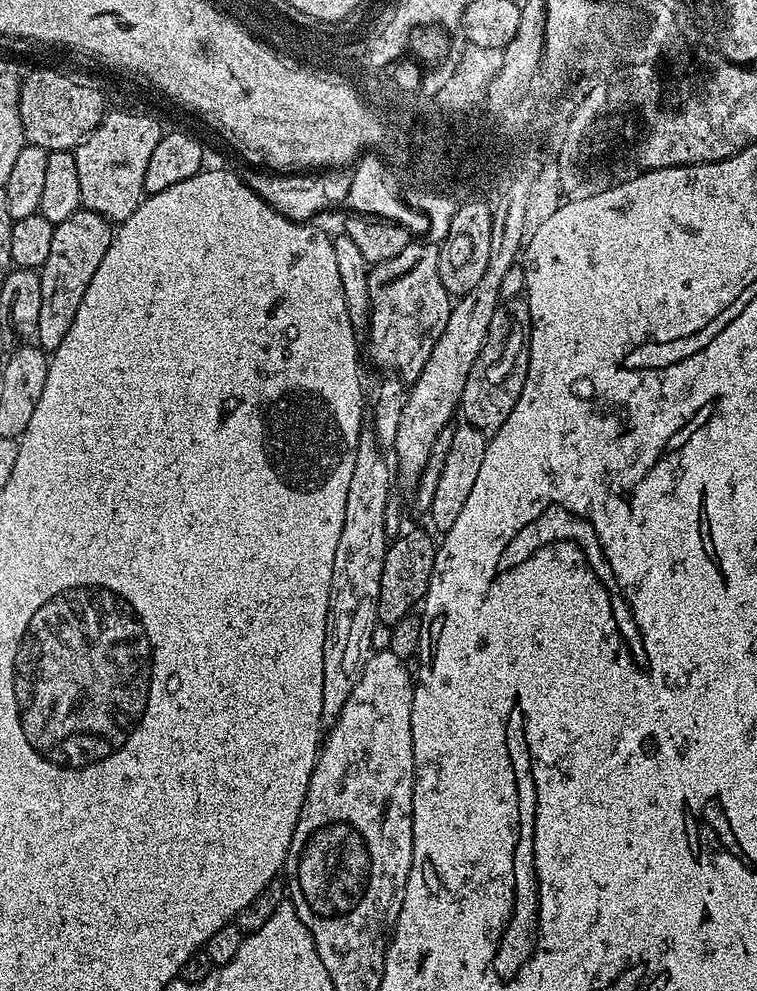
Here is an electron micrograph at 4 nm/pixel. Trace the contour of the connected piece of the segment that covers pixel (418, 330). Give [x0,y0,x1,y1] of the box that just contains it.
[366,242,454,382]

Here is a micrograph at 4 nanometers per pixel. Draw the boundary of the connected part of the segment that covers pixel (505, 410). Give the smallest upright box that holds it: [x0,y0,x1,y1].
[459,298,532,438]

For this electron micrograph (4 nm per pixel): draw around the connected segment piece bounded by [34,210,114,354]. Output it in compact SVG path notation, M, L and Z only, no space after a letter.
M87 210L70 214L66 222L53 227L50 254L46 257L44 267L39 269L42 282L42 310L38 310L38 330L34 337L35 343L43 348L45 353L51 354L58 346L62 346L62 338L66 338L70 325L74 323L74 314L78 314L78 306L82 306L82 297L86 294L86 286L90 286L90 278L94 278L94 270L98 270L106 250L110 250L113 235L113 225L106 217Z

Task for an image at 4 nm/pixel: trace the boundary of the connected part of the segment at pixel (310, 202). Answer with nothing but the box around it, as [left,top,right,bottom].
[246,166,356,223]

